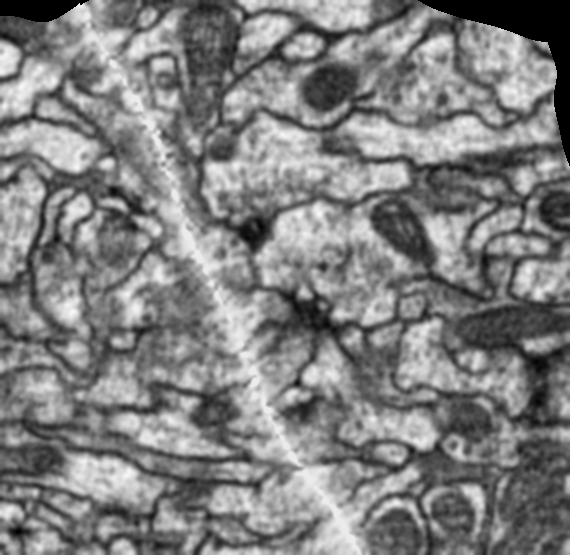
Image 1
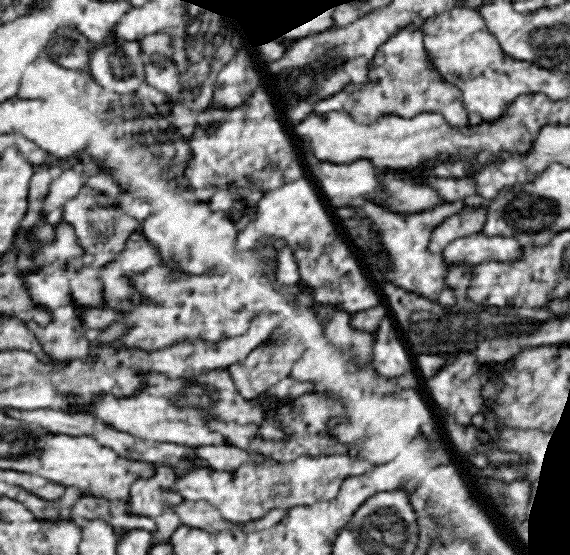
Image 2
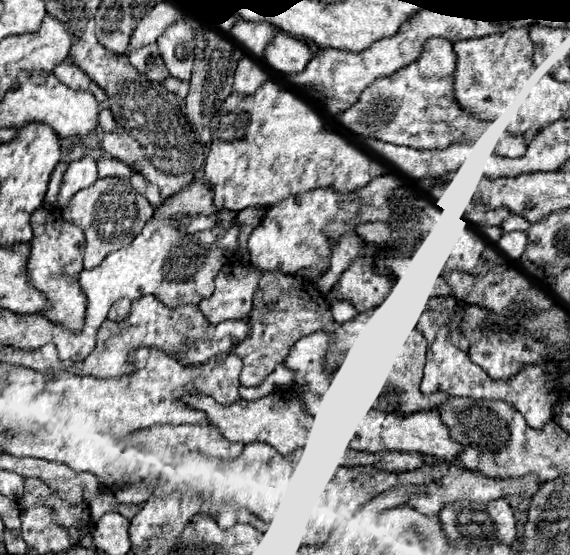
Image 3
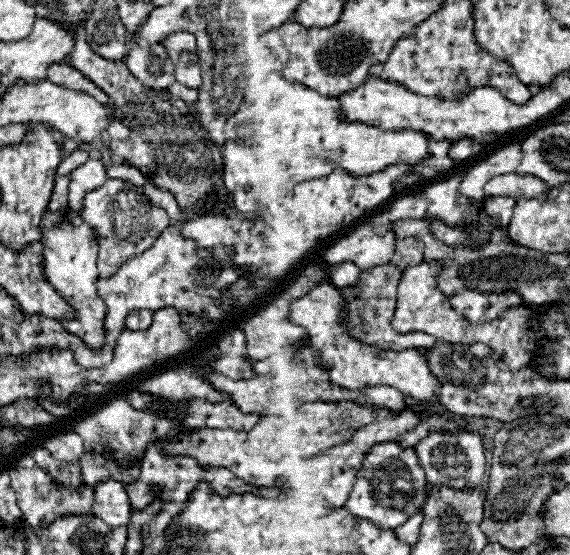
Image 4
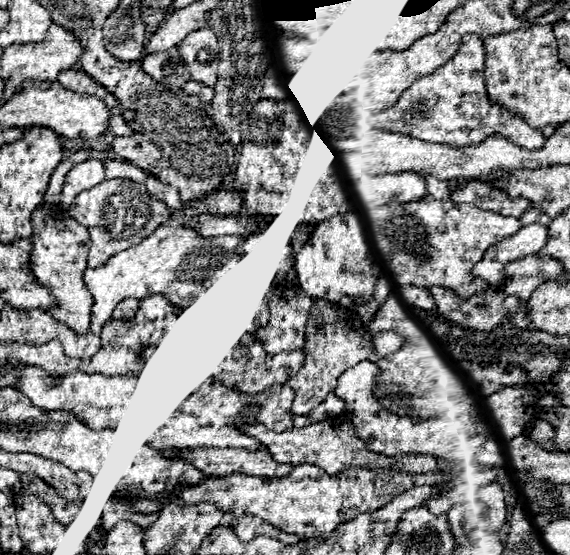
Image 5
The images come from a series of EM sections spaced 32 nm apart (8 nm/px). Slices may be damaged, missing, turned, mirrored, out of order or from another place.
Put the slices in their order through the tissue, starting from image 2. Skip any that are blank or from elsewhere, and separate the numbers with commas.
2, 1, 4, 5, 3

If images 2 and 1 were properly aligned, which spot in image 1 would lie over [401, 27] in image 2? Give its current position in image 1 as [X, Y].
[436, 26]

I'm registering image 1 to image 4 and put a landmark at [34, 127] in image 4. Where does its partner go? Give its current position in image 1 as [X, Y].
[23, 163]

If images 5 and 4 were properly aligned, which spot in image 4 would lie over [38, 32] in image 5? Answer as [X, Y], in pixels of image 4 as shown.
[23, 29]

